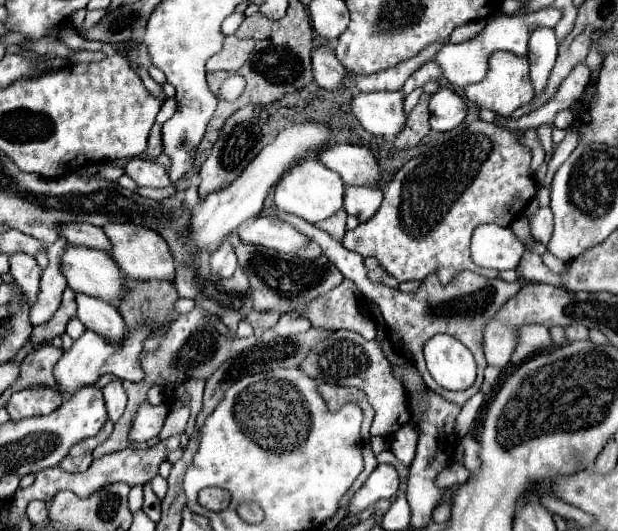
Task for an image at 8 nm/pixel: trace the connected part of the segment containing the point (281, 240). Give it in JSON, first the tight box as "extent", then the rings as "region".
{"extent":[235,217,309,253],"region":[[[257,217],[251,223],[243,223],[235,233],[243,243],[253,243],[281,253],[295,253],[309,243],[305,235],[275,217]]]}

